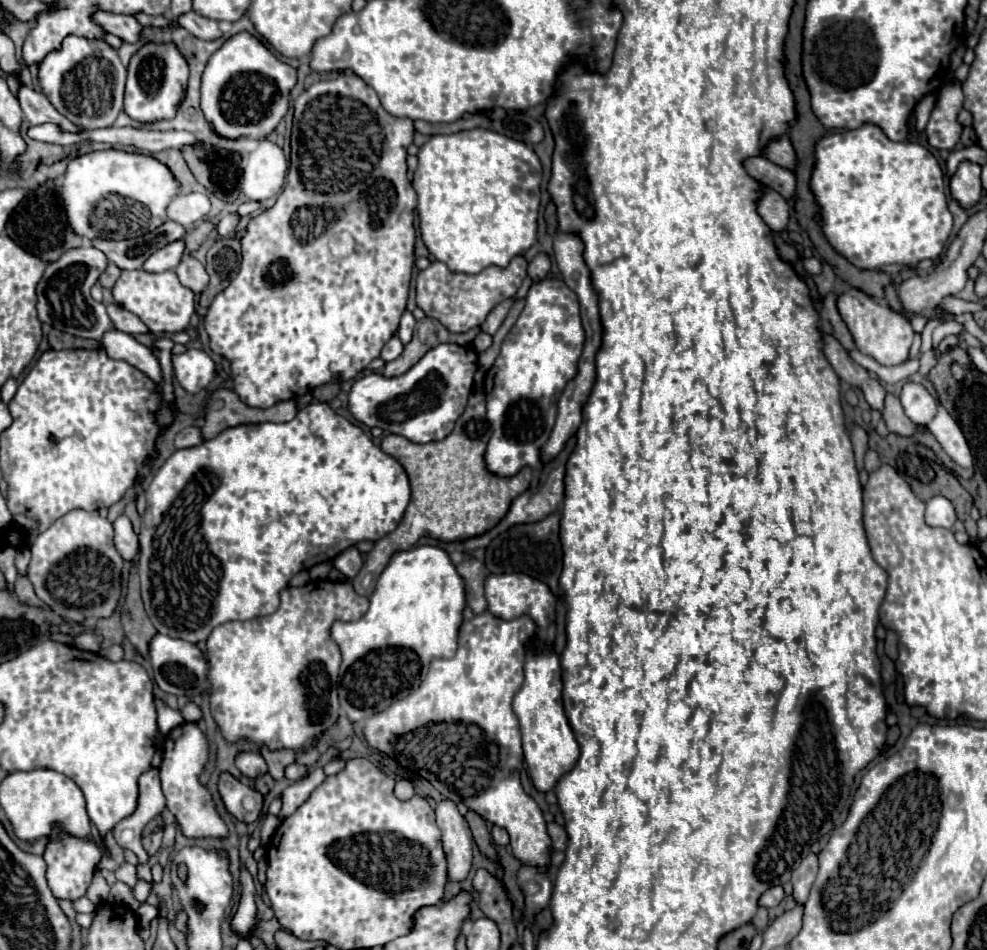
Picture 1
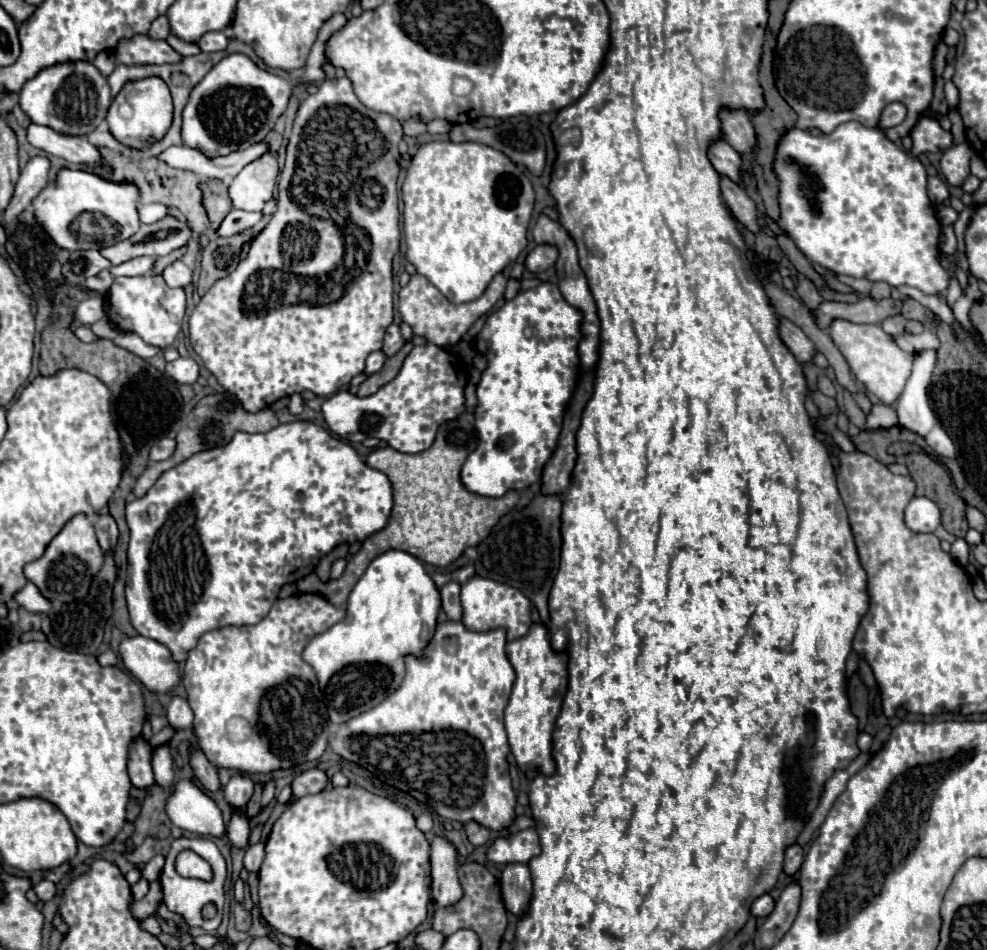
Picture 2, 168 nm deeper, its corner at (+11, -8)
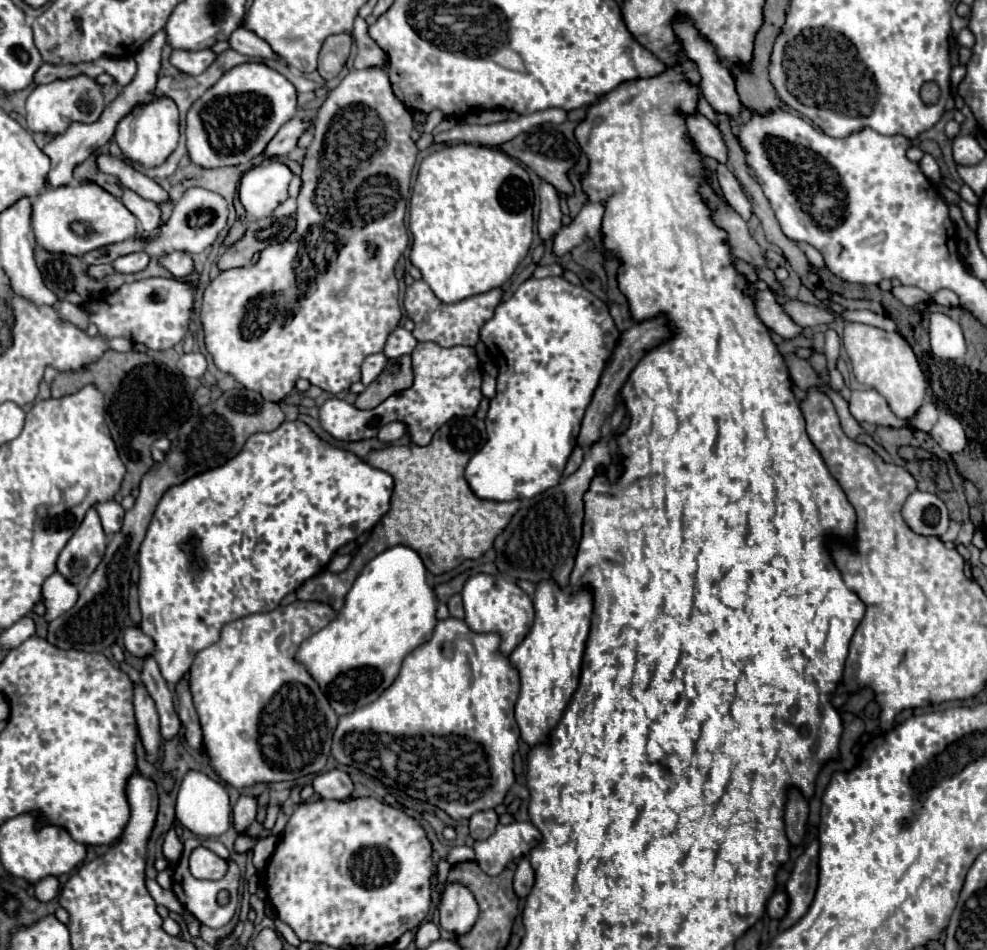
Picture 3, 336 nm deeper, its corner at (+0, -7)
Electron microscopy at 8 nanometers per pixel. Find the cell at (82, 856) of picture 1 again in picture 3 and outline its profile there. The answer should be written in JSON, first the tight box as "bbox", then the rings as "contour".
{"bbox":[36,877,60,901],"contour":[[[46,877],[36,883],[36,899],[38,901],[52,901],[58,895],[60,883],[56,877]]]}

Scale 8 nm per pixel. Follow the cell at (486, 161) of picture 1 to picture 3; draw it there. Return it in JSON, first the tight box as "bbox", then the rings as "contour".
{"bbox":[410,143,534,303],"contour":[[[466,143],[434,151],[420,163],[410,197],[410,261],[422,271],[422,279],[442,303],[458,303],[500,287],[512,277],[532,245],[532,207],[534,189],[530,175],[502,151]]]}

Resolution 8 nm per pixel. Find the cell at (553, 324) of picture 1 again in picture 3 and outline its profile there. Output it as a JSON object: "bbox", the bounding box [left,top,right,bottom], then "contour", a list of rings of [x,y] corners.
{"bbox":[466,277,618,499],"contour":[[[562,277],[528,279],[508,301],[496,307],[494,317],[480,329],[480,341],[488,347],[494,363],[498,365],[496,395],[490,399],[486,415],[488,443],[466,467],[466,481],[480,499],[526,499],[558,485],[566,461],[576,445],[582,415],[616,339],[618,329],[606,303],[584,287],[572,285]]]}

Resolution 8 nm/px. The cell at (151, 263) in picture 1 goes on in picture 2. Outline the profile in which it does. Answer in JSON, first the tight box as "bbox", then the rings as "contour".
{"bbox":[109,256,153,276],"contour":[[[139,256],[135,260],[127,260],[123,264],[111,266],[109,272],[113,276],[145,276],[145,274],[151,272],[151,266],[153,266],[153,258],[151,256]]]}

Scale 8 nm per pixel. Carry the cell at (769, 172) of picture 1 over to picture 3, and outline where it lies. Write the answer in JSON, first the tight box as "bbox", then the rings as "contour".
{"bbox":[686,115,728,163],"contour":[[[704,115],[686,117],[686,125],[702,155],[716,159],[718,163],[728,161],[728,145],[716,125],[712,125]]]}

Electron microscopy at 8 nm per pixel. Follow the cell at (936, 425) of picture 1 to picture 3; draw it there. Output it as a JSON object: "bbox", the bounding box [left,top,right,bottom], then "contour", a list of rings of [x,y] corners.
{"bbox":[930,415,966,453],"contour":[[[940,415],[938,423],[934,425],[934,431],[930,431],[930,435],[934,437],[934,441],[948,453],[958,453],[966,447],[966,433],[964,427],[958,419],[954,419],[952,415]]]}

